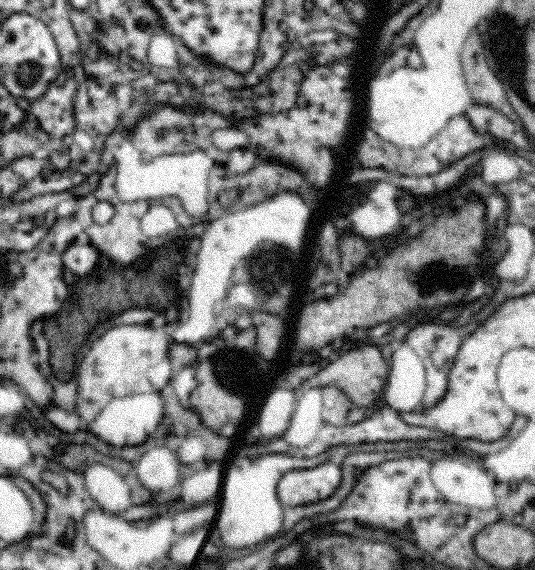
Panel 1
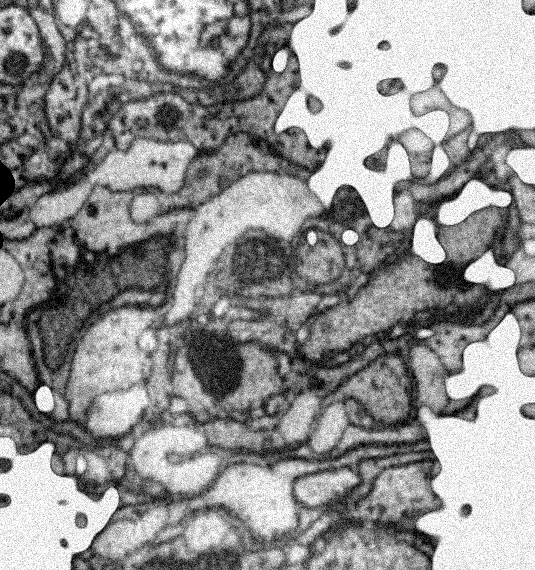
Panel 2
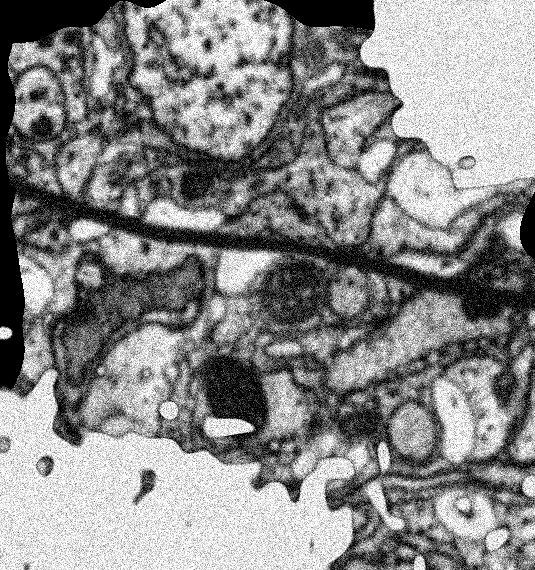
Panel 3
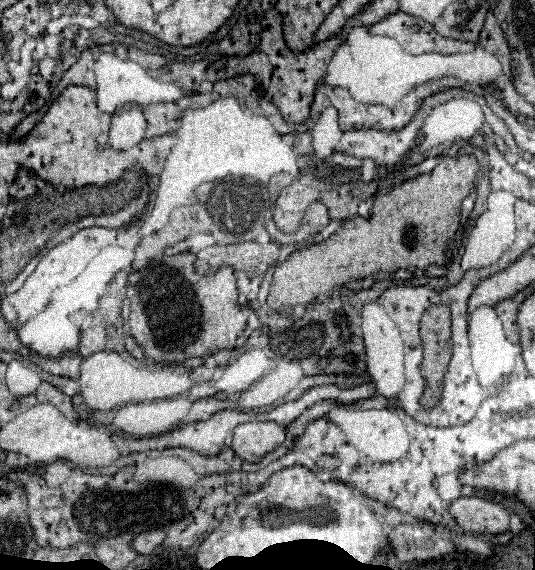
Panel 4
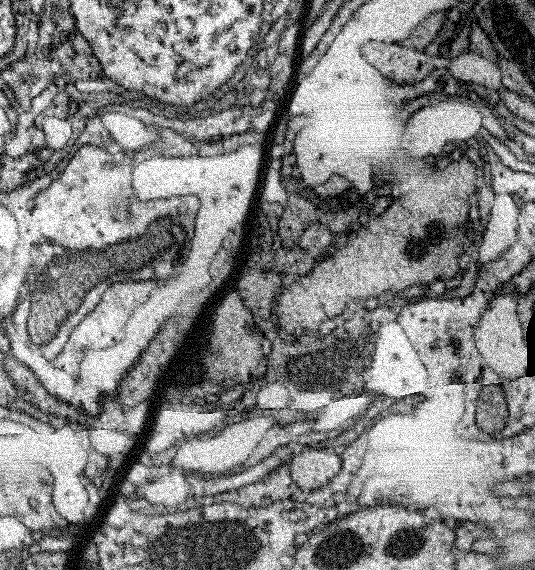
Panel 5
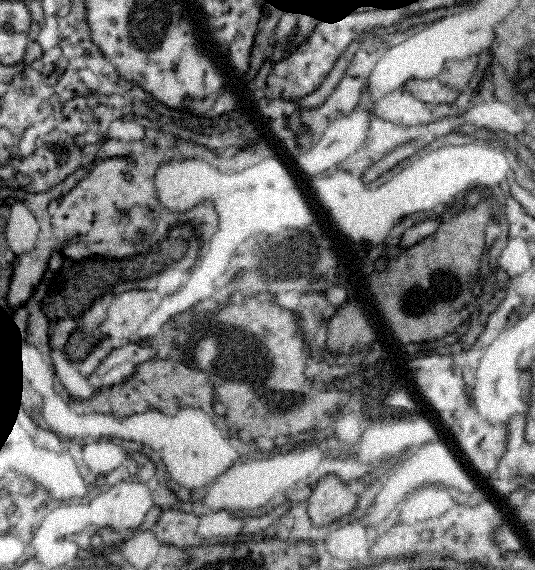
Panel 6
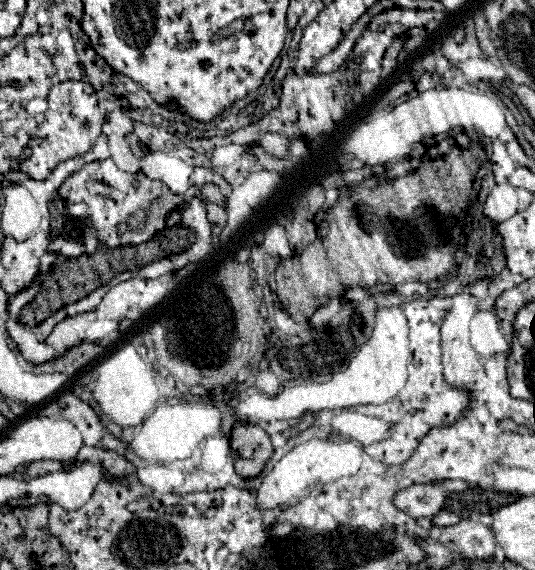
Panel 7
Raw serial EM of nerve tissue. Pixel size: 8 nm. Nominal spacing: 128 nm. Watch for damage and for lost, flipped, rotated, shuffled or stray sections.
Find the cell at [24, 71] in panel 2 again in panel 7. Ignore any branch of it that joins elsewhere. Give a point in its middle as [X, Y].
[4, 0]

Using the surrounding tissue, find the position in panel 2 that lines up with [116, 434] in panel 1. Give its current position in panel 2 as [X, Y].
[103, 430]

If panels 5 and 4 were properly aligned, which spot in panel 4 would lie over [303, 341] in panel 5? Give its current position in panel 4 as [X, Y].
[290, 308]

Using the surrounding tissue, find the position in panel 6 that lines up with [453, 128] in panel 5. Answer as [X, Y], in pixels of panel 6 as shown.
[471, 183]

